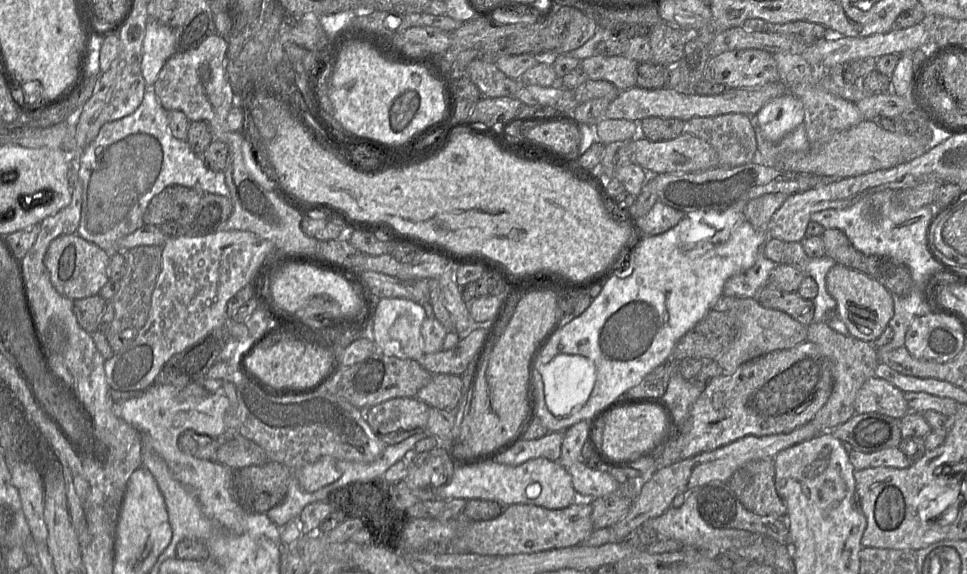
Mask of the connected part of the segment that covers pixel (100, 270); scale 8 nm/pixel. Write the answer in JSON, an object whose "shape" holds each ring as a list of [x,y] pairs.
{"shape":[[[77,234],[55,238],[44,256],[52,285],[60,295],[73,301],[99,294],[109,280],[109,262],[110,256],[104,250]]]}

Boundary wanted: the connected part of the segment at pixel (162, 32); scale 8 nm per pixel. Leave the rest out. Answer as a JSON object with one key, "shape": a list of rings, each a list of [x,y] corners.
{"shape":[[[149,17],[142,43],[141,71],[147,87],[153,87],[159,72],[166,61],[176,53],[176,39],[169,24],[161,24],[154,17]]]}

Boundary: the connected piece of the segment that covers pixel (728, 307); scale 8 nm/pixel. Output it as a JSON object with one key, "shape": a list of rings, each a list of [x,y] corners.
{"shape":[[[722,295],[712,308],[717,311],[734,312],[737,318],[737,336],[729,349],[716,361],[723,374],[731,374],[742,364],[764,354],[793,348],[807,340],[807,327],[778,310],[765,308],[756,298],[735,298]]]}

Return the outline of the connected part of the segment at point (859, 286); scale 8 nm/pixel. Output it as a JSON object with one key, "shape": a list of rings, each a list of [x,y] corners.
{"shape":[[[836,264],[826,275],[826,287],[836,301],[838,317],[854,338],[873,343],[889,325],[894,315],[892,294],[877,280],[852,268]]]}

